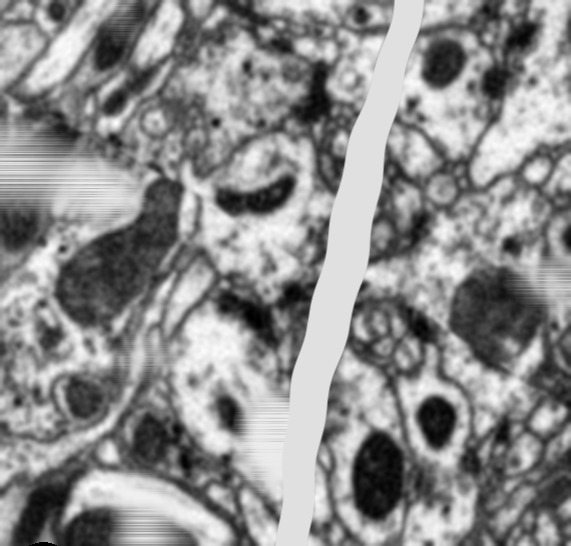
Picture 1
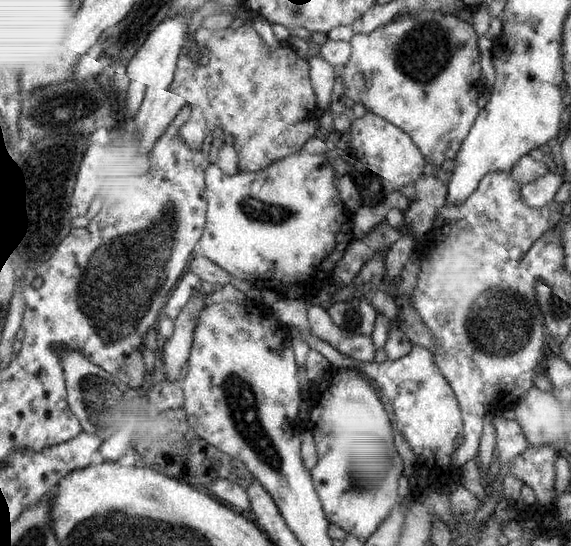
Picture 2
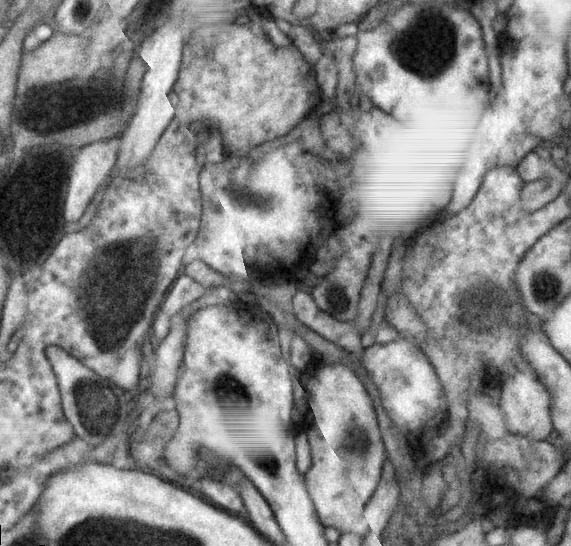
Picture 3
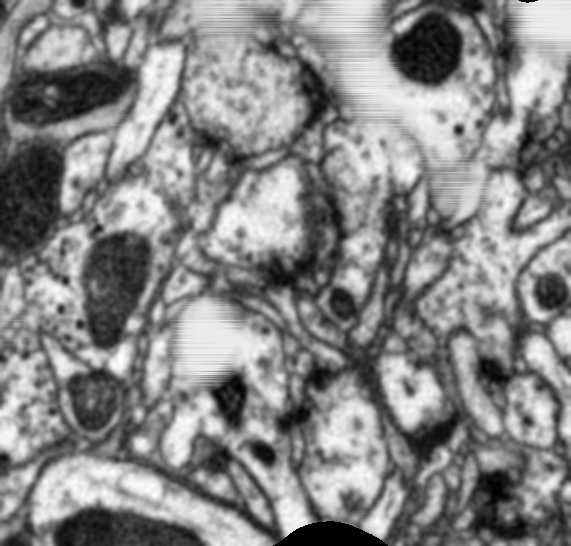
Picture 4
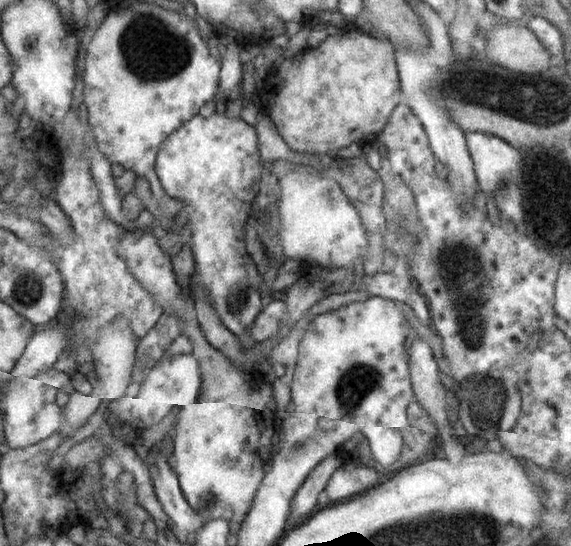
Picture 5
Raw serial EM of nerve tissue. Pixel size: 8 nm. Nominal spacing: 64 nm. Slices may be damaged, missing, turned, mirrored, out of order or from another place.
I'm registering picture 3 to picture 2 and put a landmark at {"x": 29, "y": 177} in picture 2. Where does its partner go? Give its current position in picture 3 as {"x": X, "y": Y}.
{"x": 24, "y": 181}

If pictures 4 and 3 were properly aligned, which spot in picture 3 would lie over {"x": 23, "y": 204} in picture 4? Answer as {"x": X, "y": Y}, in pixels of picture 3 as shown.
{"x": 28, "y": 213}

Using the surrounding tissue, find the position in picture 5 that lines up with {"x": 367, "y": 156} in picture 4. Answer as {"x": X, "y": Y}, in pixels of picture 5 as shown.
{"x": 212, "y": 157}

